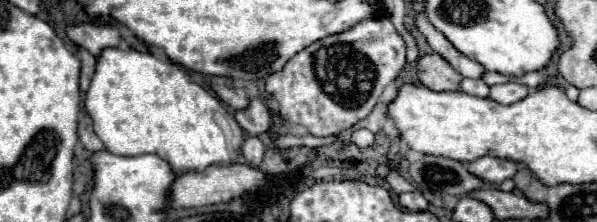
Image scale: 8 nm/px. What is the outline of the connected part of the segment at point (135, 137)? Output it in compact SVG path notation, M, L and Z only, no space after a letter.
M122 48L102 50L96 62L90 90L86 92L84 106L94 120L94 130L108 148L108 152L118 156L158 154L160 158L170 162L172 170L178 176L186 172L200 172L210 164L228 164L238 156L238 148L242 144L242 128L224 110L220 100L216 100L200 84L192 82L186 70L178 64L158 60L148 52Z

